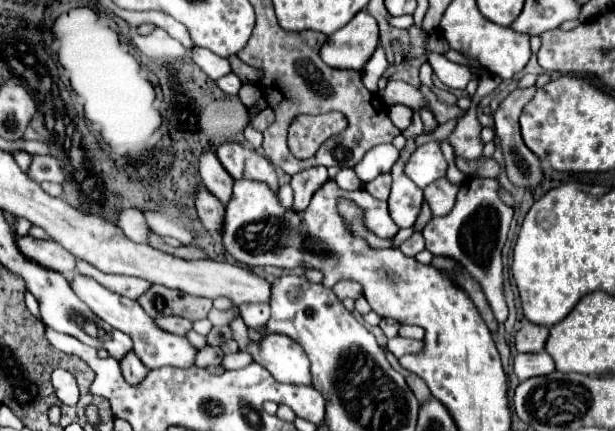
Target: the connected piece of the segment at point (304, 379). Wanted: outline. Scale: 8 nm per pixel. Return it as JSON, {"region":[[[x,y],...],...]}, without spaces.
{"region":[[[240,316],[231,320],[229,328],[233,332],[233,340],[239,344],[239,350],[247,350],[255,362],[265,366],[275,376],[275,380],[287,384],[311,384],[309,360],[295,340],[289,340],[289,336],[273,334],[265,336],[261,344],[253,344]]]}

